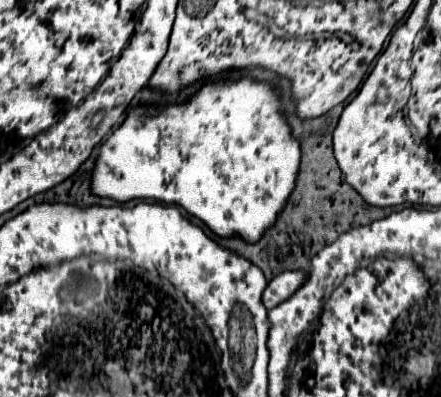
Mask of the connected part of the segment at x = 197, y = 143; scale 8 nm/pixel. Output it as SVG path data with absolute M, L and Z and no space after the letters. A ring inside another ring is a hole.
M242 78L238 82L206 84L206 86L202 86L202 90L198 94L194 94L190 98L190 102L186 102L182 106L166 106L166 108L150 106L150 108L130 110L124 124L100 148L100 156L98 156L98 162L96 162L94 172L92 172L92 188L94 188L94 194L106 196L106 198L112 198L112 200L118 200L118 202L128 202L128 200L134 200L134 198L152 198L152 200L166 202L166 204L178 204L186 212L190 212L192 216L200 218L212 232L216 232L222 238L238 234L246 242L258 242L264 236L264 230L274 224L274 218L278 216L278 212L286 204L290 192L294 190L296 176L298 176L298 166L300 166L300 146L298 146L298 140L294 140L294 136L290 134L290 128L288 128L284 116L280 114L280 104L278 104L276 90L266 82L254 82L250 78Z

